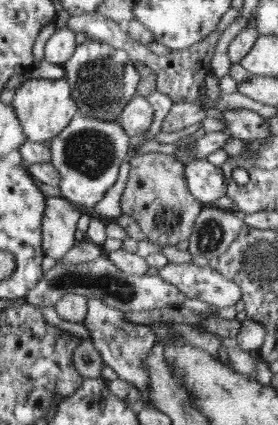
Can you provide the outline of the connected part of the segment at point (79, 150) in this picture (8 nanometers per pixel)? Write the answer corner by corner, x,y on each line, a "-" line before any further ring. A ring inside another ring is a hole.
77,111
70,123
51,140
50,163
61,178
58,183
61,197
80,206
82,211
92,213
94,204
104,198
118,180
119,168
129,155
129,135
119,122
102,121

